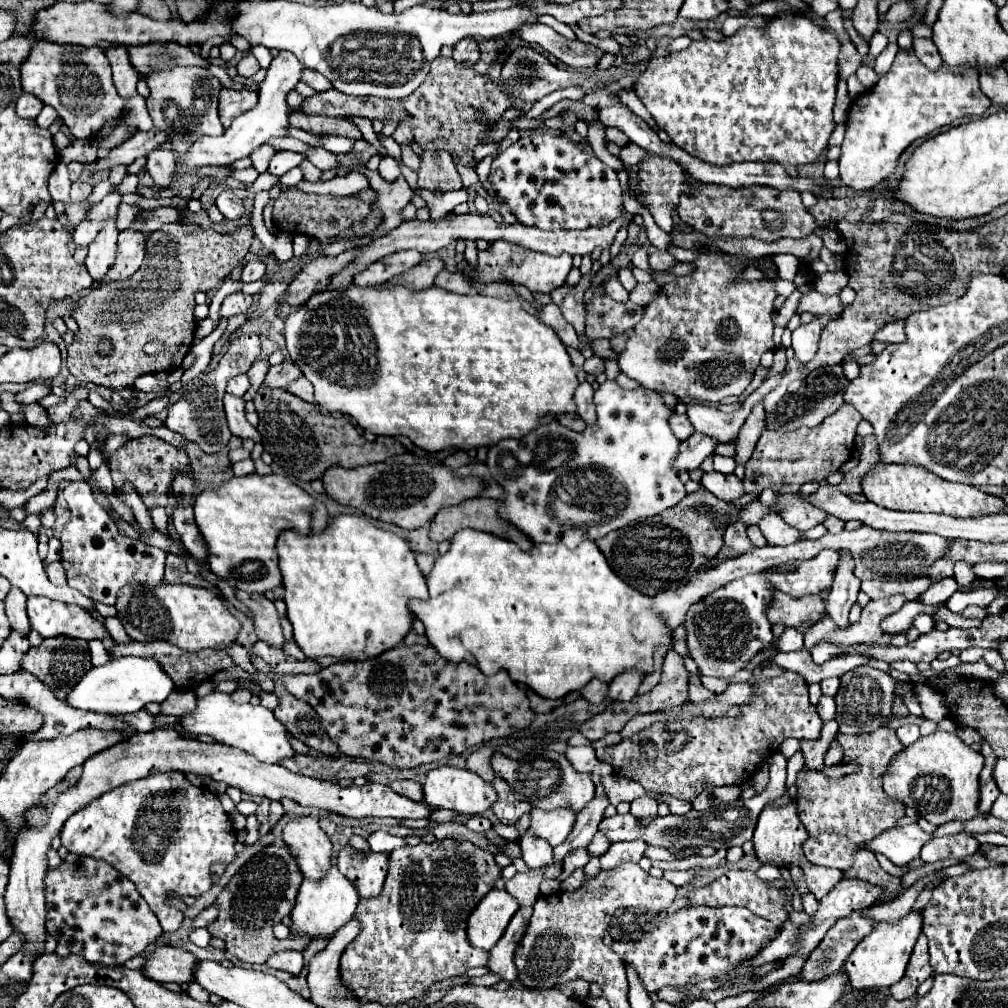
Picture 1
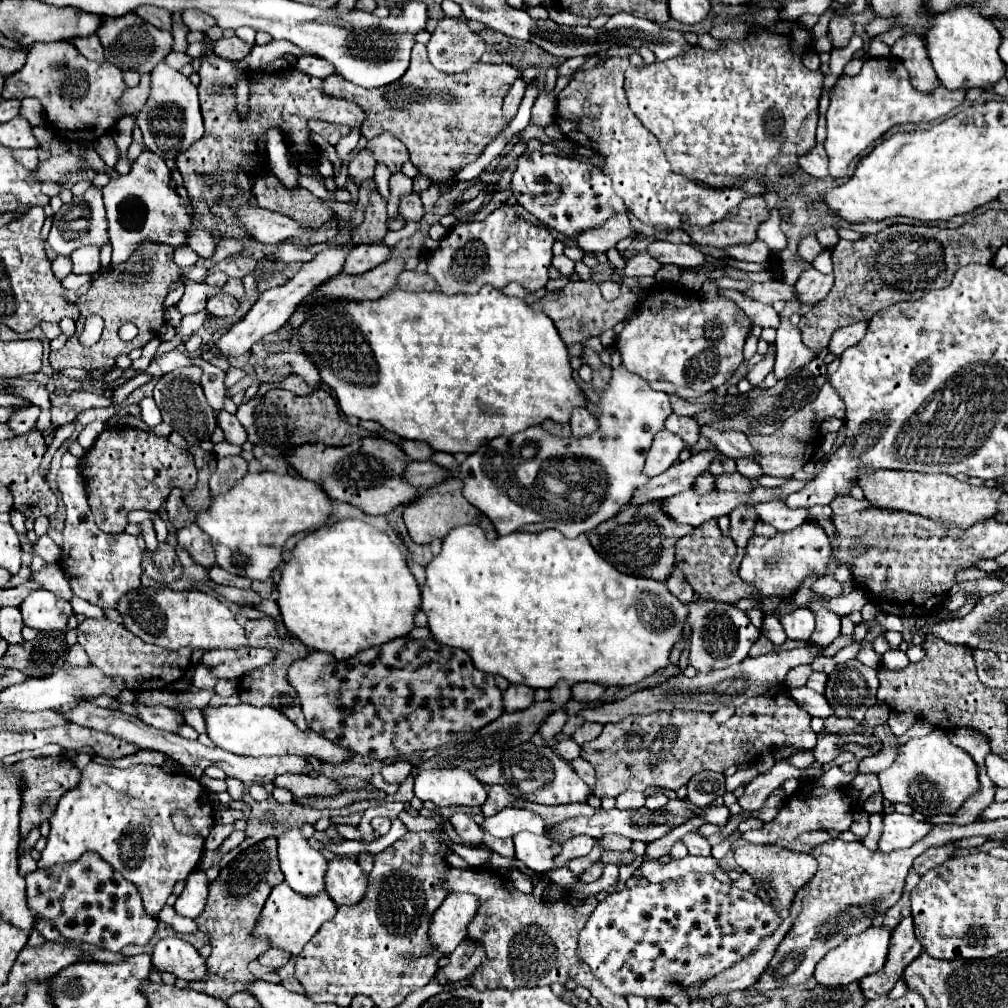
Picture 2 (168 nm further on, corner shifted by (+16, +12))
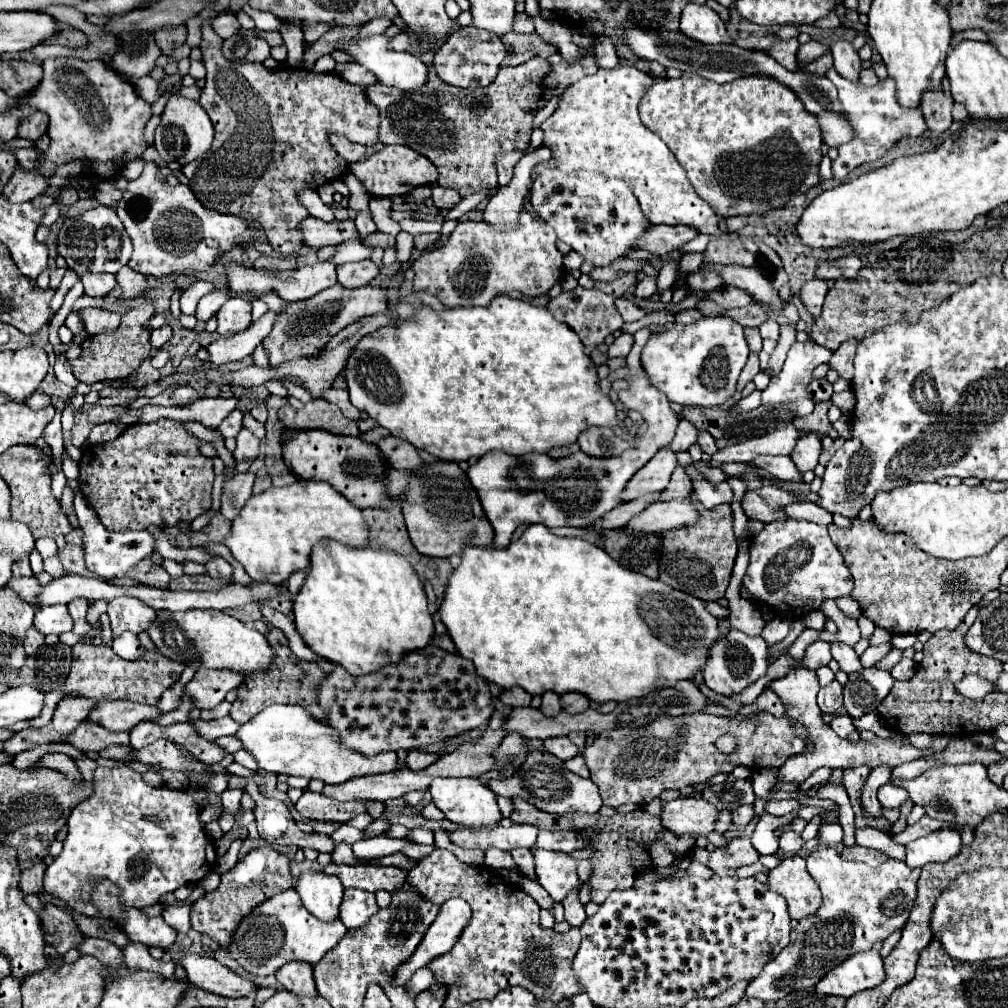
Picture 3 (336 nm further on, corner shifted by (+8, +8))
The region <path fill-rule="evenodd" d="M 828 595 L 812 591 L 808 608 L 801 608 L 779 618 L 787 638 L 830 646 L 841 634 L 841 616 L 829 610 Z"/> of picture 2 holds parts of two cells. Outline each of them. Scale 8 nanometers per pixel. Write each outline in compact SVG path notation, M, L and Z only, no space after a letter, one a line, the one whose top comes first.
M812 591L812 599L808 608L815 617L815 632L812 634L811 643L821 647L830 646L841 634L841 616L829 610L828 595Z
M801 608L787 613L779 618L787 638L811 643L812 634L815 632L815 617L809 608Z

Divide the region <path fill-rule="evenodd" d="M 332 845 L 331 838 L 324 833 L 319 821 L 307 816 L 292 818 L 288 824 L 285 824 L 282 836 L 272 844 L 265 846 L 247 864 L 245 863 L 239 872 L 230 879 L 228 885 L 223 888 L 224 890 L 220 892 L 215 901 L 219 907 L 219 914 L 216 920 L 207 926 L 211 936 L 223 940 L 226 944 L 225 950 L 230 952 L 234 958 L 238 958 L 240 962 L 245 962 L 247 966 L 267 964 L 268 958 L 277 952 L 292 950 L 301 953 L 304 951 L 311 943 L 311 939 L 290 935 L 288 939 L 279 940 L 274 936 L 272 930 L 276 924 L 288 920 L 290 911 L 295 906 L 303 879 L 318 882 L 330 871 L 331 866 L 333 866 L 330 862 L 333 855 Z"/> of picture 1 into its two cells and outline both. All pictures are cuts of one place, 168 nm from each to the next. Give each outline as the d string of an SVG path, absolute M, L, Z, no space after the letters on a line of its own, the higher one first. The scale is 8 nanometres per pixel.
M307 816L294 817L285 824L281 838L296 859L303 879L318 882L330 871L333 844L319 821Z
M277 838L245 863L223 888L215 901L219 914L207 930L214 938L223 940L225 950L247 966L267 964L268 958L277 952L292 950L301 953L311 939L290 935L288 939L279 940L272 930L276 924L288 920L302 881L296 859L290 855L284 840Z

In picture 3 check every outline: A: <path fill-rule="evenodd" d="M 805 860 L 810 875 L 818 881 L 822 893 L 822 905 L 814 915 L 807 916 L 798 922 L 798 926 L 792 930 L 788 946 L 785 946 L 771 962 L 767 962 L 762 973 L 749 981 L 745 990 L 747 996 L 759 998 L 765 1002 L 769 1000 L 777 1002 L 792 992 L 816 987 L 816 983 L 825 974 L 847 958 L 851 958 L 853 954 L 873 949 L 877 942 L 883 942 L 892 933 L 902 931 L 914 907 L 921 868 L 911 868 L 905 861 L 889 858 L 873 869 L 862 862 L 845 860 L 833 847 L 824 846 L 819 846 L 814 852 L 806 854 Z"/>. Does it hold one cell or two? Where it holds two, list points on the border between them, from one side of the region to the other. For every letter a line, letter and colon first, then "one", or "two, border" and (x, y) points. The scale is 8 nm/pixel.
A: one

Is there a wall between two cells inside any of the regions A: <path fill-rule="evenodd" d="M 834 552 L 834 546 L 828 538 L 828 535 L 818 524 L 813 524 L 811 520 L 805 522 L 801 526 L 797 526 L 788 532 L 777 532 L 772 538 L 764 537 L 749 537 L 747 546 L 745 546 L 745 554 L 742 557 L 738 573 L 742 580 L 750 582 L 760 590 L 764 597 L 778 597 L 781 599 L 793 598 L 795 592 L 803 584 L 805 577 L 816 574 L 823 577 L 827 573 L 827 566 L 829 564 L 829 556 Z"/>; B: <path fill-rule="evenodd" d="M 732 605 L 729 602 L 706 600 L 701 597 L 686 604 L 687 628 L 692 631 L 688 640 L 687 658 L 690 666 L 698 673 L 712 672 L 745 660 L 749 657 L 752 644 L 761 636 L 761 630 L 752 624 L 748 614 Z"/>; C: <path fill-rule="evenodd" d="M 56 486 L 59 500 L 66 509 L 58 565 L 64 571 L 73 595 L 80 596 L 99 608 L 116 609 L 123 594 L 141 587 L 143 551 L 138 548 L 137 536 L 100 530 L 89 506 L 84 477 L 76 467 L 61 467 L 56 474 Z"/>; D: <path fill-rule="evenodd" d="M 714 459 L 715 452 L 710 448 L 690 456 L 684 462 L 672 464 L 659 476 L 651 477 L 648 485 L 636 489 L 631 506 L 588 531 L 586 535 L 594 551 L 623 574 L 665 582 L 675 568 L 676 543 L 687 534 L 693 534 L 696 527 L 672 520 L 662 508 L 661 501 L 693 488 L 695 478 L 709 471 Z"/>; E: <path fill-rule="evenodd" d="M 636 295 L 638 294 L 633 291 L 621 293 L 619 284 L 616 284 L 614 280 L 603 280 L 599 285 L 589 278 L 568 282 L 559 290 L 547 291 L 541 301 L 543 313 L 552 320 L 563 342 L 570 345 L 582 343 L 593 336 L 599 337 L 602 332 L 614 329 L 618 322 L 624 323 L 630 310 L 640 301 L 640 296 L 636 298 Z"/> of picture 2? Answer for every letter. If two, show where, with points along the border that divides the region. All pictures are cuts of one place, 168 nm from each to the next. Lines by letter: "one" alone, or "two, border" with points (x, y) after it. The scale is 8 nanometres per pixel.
A: one
B: one
C: one
D: two, border (660, 501), (654, 499), (638, 505), (631, 505)
E: two, border (599, 285), (601, 295), (608, 300), (615, 298), (620, 292)

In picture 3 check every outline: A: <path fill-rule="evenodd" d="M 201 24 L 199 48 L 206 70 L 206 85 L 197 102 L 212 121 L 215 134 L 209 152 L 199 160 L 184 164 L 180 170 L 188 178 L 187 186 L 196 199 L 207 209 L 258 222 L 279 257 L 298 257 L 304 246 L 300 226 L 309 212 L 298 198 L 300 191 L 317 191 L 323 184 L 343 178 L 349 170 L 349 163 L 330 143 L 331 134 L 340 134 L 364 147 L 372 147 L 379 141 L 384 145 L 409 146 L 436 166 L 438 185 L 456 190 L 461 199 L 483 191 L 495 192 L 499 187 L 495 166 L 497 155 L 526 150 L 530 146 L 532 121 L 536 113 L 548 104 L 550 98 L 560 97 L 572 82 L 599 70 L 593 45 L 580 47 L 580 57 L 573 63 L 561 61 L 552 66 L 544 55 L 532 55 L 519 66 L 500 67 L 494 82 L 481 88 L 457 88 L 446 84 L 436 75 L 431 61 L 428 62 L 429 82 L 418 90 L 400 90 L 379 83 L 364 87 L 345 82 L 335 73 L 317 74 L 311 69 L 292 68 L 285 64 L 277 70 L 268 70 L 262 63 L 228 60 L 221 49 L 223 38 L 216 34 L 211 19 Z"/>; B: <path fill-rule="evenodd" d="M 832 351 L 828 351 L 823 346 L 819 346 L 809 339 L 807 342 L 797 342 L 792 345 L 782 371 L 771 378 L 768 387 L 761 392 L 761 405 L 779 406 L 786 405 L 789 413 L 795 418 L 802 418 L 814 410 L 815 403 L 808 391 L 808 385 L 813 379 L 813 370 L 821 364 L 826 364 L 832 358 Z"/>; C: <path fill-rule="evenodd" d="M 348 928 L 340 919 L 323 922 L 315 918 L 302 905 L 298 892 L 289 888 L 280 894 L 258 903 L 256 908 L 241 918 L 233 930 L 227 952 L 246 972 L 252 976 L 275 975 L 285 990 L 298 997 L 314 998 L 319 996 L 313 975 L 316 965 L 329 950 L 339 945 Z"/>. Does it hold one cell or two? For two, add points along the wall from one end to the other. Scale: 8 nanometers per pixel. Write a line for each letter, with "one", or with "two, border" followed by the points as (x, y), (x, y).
A: two, border (365, 87), (366, 96), (376, 106), (379, 114), (379, 140)
B: one
C: two, border (312, 965), (299, 960), (288, 961), (275, 974)

